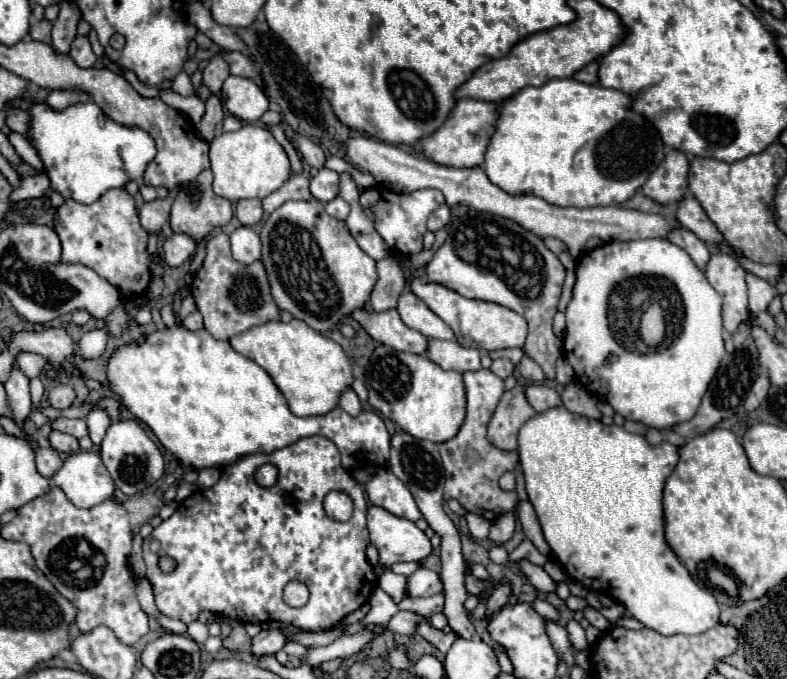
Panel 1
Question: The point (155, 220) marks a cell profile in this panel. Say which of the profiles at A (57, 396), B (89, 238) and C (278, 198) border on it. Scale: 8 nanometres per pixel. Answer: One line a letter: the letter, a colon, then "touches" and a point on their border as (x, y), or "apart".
A: apart
B: touches (140, 222)
C: apart

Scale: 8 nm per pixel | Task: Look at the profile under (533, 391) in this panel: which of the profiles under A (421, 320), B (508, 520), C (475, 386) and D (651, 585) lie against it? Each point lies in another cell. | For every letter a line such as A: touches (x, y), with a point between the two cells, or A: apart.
A: apart
B: apart
C: apart
D: touches (548, 408)

